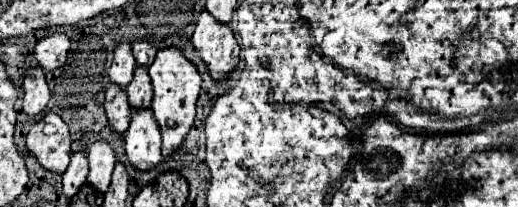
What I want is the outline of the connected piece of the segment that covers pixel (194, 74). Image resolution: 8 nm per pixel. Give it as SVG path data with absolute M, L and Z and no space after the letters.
M163 47L157 51L153 65L149 65L149 77L153 83L153 115L161 127L163 135L163 157L171 155L183 141L183 137L189 133L193 119L195 119L195 103L201 91L201 75L181 49L177 47Z

